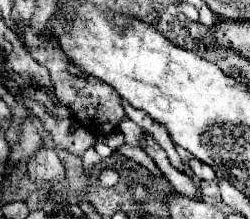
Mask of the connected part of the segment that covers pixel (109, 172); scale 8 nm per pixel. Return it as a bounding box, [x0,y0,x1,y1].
[99,166,119,186]

